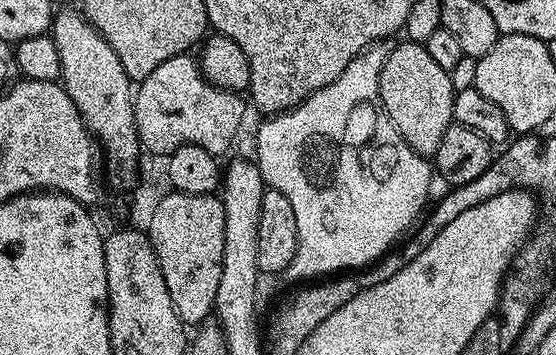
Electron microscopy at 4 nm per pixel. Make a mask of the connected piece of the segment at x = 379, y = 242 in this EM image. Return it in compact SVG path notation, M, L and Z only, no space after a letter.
M382 46L367 48L355 60L348 62L344 74L340 74L340 78L336 78L336 82L316 90L316 94L309 96L303 104L298 104L289 112L280 112L277 116L261 121L263 124L258 128L258 137L254 140L252 156L262 175L262 183L266 188L280 190L280 194L284 194L284 198L288 198L288 203L292 205L292 211L296 213L296 238L298 239L296 258L292 258L292 262L287 266L284 273L285 279L298 280L294 282L310 282L315 278L326 278L331 274L345 273L342 272L345 268L362 270L373 265L411 231L412 225L423 215L424 209L427 207L426 199L430 196L430 172L432 176L431 161L427 157L421 156L419 152L414 152L412 146L408 146L408 142L404 142L404 138L398 133L396 126L390 124L390 119L380 98L378 83L380 82L380 70L386 61L386 53L387 49Z

